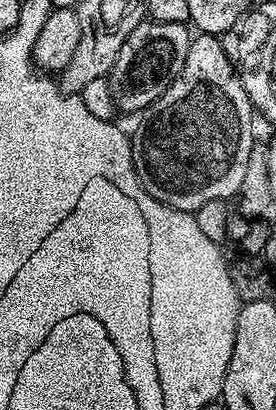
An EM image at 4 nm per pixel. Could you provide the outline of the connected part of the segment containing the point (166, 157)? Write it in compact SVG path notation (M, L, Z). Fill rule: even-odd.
M199 33L192 40L185 67L160 97L138 114L135 133L130 134L131 154L139 182L161 203L174 209L194 211L211 199L225 197L241 187L251 149L257 145L255 125L251 122L253 106L239 80L236 66L227 58L227 49L218 36Z

